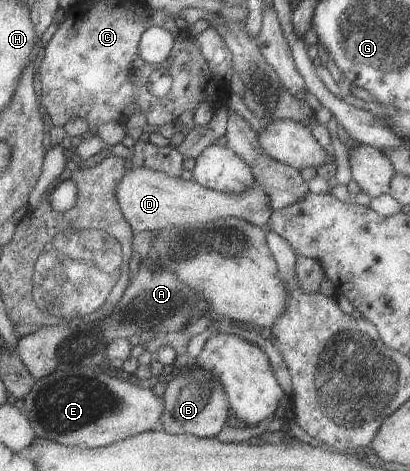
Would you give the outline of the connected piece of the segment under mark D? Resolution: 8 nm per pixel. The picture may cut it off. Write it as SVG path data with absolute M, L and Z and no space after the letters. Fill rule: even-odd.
M128 165L125 175L117 184L118 204L130 226L137 232L142 230L170 230L202 228L217 219L238 217L262 228L269 224L272 214L268 194L257 184L240 194L224 194L200 186L194 180L156 172L152 168L133 168Z

